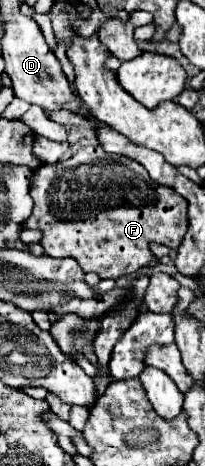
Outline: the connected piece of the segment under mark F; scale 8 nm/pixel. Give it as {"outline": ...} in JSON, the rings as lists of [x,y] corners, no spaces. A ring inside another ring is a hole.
{"outline":[[[85,147],[85,149],[79,149],[79,153],[75,153],[67,161],[59,161],[59,163],[53,163],[53,165],[41,165],[33,173],[33,179],[31,179],[31,197],[35,201],[35,207],[33,207],[31,217],[21,223],[21,229],[41,231],[41,235],[43,235],[41,237],[41,247],[45,249],[45,253],[49,257],[73,257],[85,273],[95,271],[101,279],[117,279],[121,275],[129,275],[129,273],[139,271],[141,267],[145,267],[147,263],[151,263],[155,259],[155,255],[151,253],[151,247],[149,247],[151,243],[159,243],[159,245],[167,245],[171,249],[177,249],[181,245],[183,237],[185,237],[185,231],[187,231],[187,203],[181,195],[177,195],[171,187],[153,183],[153,179],[149,179],[149,173],[137,161],[133,161],[129,157],[121,157],[121,155],[109,155],[101,147]]]}

